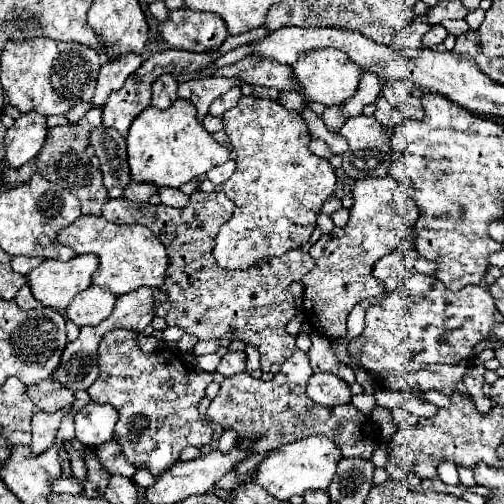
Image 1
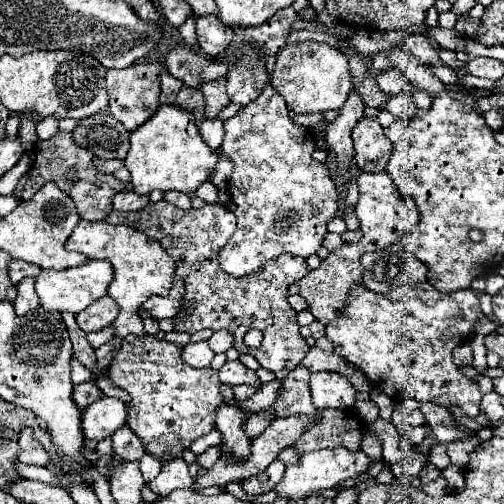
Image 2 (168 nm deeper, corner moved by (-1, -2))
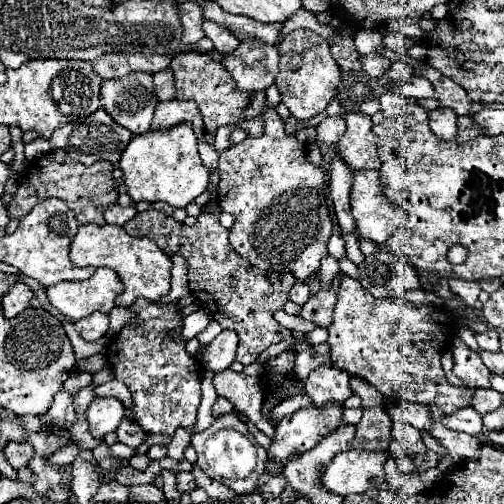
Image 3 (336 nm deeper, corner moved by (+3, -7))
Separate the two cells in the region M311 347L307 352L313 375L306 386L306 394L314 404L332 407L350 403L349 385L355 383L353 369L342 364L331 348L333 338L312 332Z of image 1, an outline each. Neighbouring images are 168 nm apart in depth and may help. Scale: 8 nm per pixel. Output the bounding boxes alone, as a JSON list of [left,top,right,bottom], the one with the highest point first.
[[307,332,356,384],[306,373,350,407]]

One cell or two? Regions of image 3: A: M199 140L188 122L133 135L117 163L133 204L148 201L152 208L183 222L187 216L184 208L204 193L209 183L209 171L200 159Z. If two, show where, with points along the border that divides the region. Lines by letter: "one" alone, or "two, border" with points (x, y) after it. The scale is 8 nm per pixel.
A: two, border (152, 204), (155, 201), (164, 201), (172, 206), (181, 206), (183, 208)

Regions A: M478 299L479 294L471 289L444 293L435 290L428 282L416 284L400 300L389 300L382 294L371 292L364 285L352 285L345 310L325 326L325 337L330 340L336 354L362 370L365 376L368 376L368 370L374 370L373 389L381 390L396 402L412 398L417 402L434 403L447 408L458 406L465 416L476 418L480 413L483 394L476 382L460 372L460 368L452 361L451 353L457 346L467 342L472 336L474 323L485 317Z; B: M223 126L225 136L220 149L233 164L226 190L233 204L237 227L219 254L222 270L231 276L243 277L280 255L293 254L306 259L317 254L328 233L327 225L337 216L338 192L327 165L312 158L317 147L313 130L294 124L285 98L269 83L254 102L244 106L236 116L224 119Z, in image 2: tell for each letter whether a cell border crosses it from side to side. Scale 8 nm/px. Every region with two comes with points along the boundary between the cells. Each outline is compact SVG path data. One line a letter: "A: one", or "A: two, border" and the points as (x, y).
A: one
B: one

